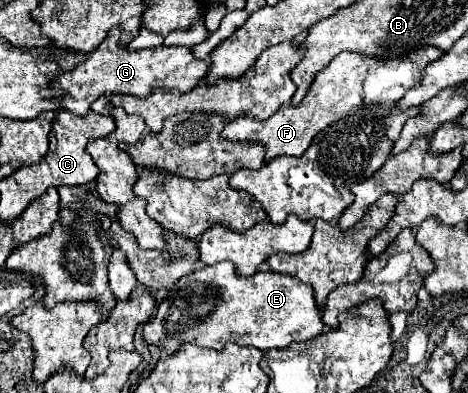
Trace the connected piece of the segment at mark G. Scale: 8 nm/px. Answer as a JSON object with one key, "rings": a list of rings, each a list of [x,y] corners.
{"rings":[[[114,27],[108,37],[88,55],[86,61],[76,65],[72,71],[62,73],[50,89],[64,91],[64,97],[60,99],[60,107],[86,117],[90,105],[100,95],[134,95],[134,97],[150,97],[156,87],[162,87],[166,91],[178,89],[182,93],[194,89],[208,71],[208,61],[192,57],[188,47],[154,47],[154,49],[142,49],[142,51],[126,51],[124,45],[120,45],[120,29]]]}

